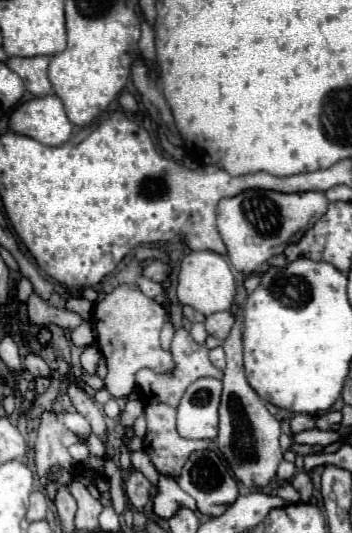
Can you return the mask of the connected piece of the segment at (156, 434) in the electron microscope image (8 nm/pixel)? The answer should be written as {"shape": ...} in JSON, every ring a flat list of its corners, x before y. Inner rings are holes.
{"shape":[[165,403,147,405,147,435,143,451,161,475,177,479,193,451,203,451,211,441,183,439,175,429,175,409]]}

